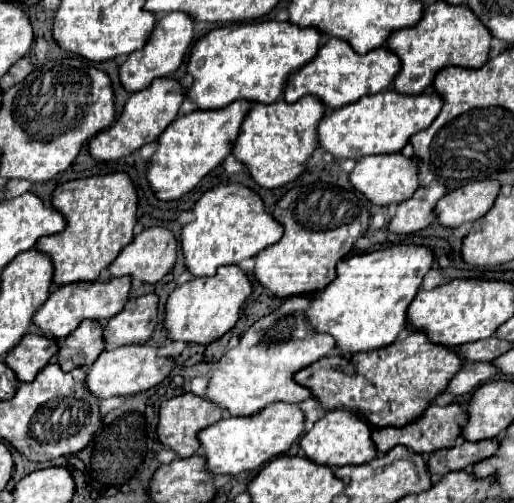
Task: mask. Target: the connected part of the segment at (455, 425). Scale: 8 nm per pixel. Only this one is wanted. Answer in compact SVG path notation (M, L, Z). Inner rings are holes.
M449 403L449 405L429 405L429 409L413 423L405 425L405 427L383 427L383 429L375 429L373 431L373 441L377 445L377 449L381 453L387 453L391 447L395 445L405 445L415 453L433 453L437 449L445 449L451 445L457 445L463 433L463 427L469 419L469 413L463 405L459 403Z

